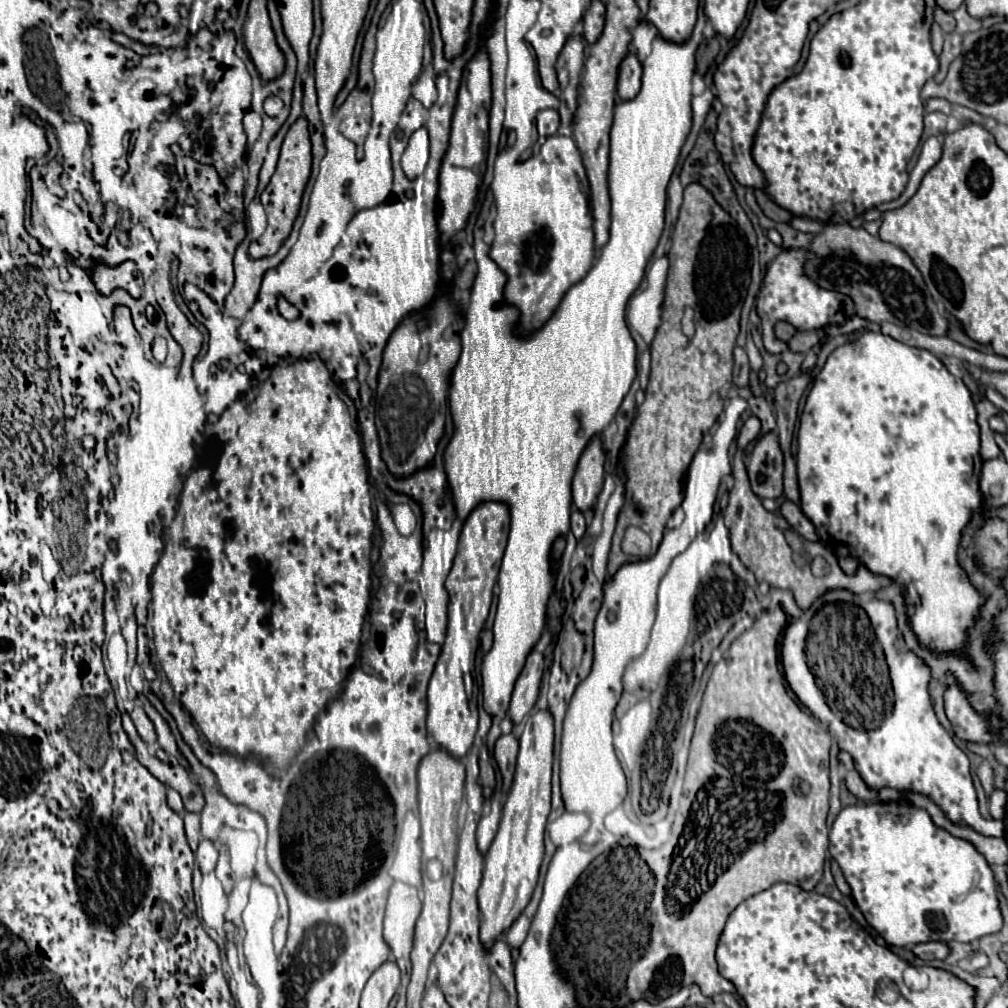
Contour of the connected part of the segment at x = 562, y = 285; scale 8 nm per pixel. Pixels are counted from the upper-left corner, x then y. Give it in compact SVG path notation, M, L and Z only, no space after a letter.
M550 136L532 158L518 162L506 172L498 174L492 182L492 192L496 202L496 220L490 258L506 272L508 284L504 298L522 312L518 330L528 334L540 328L552 316L566 290L582 280L582 276L586 276L586 272L592 268L596 254L594 218L590 212L590 184L574 140L568 136Z

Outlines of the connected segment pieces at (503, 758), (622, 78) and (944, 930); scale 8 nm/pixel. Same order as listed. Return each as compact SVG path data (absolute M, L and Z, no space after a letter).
M514 734L500 736L494 748L494 758L498 762L500 774L502 774L502 792L506 794L514 780L514 768L516 768L516 756L518 756L518 740Z
M628 54L620 64L620 76L618 76L620 100L632 100L640 92L640 76L642 76L640 60L634 54Z
M900 800L900 802L886 802L886 804L880 804L880 802L872 802L872 804L856 804L856 806L848 806L844 808L838 818L834 820L832 828L830 828L830 846L828 846L828 852L832 854L832 858L840 864L842 868L842 874L852 890L852 898L856 902L856 906L860 908L860 912L864 914L866 922L884 938L884 942L888 946L912 946L912 944L920 944L920 942L930 942L930 940L942 940L942 942L948 942L948 940L956 940L956 942L974 942L986 934L994 934L1002 928L1002 914L1000 914L1000 908L998 908L998 892L996 892L996 884L994 884L994 876L992 876L992 870L988 866L988 862L984 860L982 854L976 852L976 848L962 840L962 838L956 838L956 836L950 836L946 830L942 828L936 828L928 816L926 810L922 808L914 808L910 806L908 802Z

